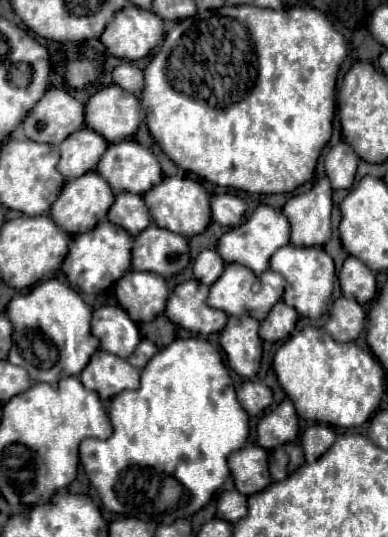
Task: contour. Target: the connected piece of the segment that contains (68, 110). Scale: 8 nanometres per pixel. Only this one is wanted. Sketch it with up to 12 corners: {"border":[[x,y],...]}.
{"border":[[49,88],[21,122],[33,142],[83,128],[83,104]]}

